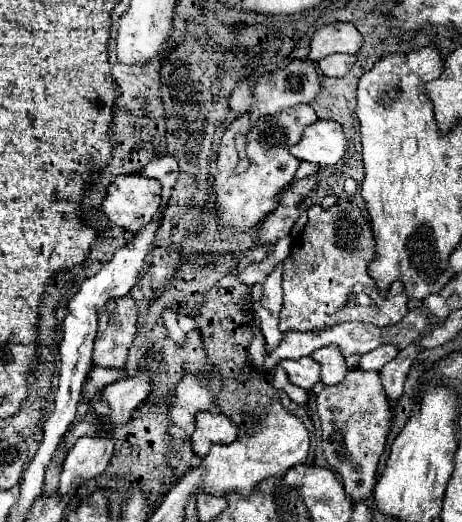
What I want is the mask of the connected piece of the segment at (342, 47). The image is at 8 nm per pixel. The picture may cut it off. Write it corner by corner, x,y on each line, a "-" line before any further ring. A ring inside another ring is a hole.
333,22
327,26
321,26
315,36
311,38
311,52
309,58
313,62
319,62
321,58
337,52
345,54
357,54
361,48
361,34
357,28
349,22

